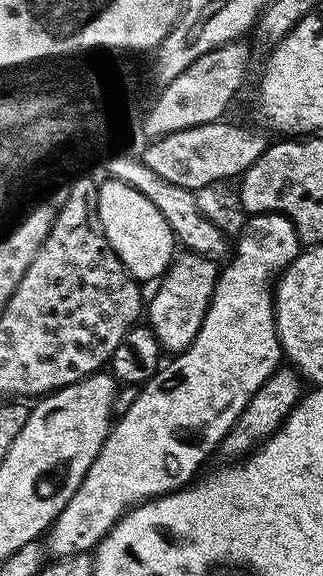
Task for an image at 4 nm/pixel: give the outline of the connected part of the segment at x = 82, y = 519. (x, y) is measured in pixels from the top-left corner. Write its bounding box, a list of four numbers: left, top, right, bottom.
[46,214,301,559]

